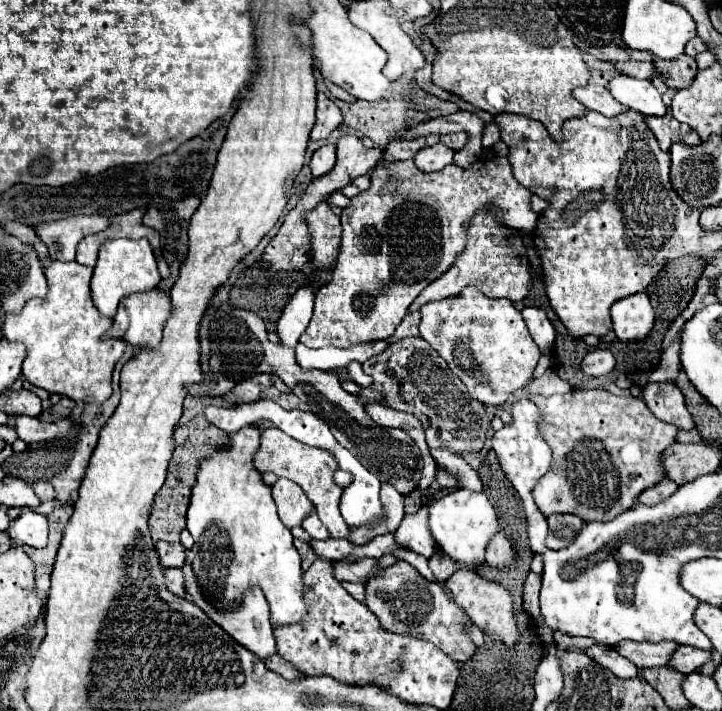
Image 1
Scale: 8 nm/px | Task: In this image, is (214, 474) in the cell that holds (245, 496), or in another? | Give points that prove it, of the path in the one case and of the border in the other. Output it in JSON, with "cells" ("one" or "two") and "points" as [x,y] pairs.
{"cells":"one","points":[[228,491]]}

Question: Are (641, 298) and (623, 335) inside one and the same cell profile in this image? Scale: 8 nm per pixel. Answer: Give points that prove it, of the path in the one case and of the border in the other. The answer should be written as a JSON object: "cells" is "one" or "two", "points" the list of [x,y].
{"cells":"one","points":[[644,324],[624,335]]}

